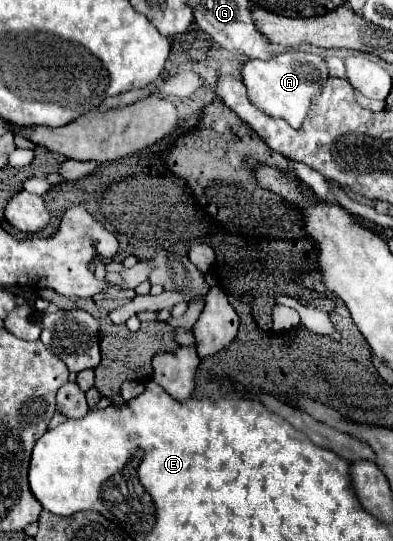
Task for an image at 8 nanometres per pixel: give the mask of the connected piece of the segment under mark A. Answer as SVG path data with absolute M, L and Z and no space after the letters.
M290 49L286 53L276 55L270 61L248 59L240 67L240 77L246 85L248 99L254 107L262 109L268 115L282 117L290 127L298 129L310 111L312 97L318 93L318 87L328 79L326 63L322 57L298 49Z

